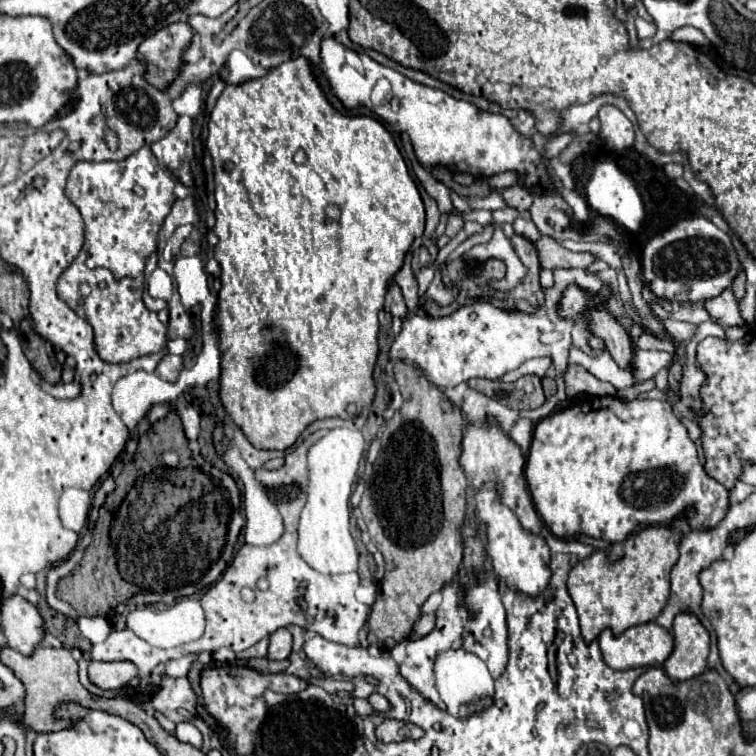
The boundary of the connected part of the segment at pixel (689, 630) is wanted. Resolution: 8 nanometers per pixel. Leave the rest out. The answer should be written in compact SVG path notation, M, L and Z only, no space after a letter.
M680 613L676 617L676 635L674 651L664 663L664 673L672 681L688 681L706 671L710 635L702 623L688 615Z

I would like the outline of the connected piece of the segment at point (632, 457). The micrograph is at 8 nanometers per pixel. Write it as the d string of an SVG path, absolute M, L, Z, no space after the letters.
M590 397L566 411L544 417L534 427L524 473L536 511L558 537L588 535L624 541L644 527L668 527L682 517L690 529L702 531L714 529L728 511L728 489L706 475L686 427L674 415L670 403L660 399L622 401L618 397Z

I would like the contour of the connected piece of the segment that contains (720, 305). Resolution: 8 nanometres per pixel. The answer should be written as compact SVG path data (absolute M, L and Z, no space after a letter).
M726 289L724 293L720 293L714 299L708 299L704 307L708 315L722 327L746 327L748 325L748 321L740 315L738 301L734 299L730 289Z

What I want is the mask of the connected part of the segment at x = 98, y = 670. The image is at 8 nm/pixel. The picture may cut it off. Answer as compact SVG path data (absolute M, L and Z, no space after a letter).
M90 661L90 667L88 667L90 681L100 689L122 689L136 675L138 675L138 669L130 661L114 661L114 663Z

